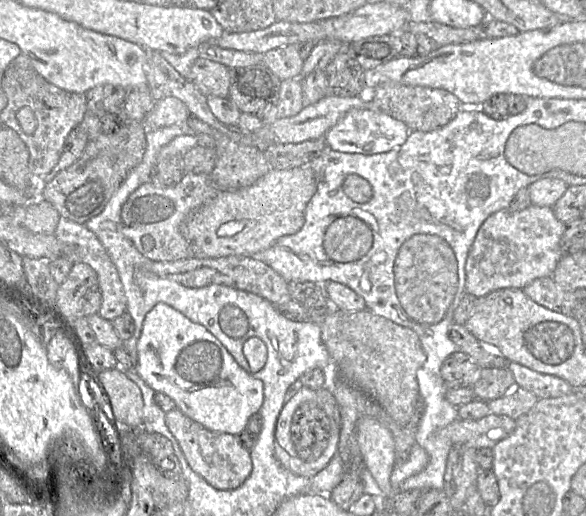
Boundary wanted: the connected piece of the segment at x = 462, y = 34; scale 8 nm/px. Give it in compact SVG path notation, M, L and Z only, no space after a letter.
M409 21L405 30L425 34L440 46L464 44L484 38L484 25L473 28L454 28L434 21L419 23Z

